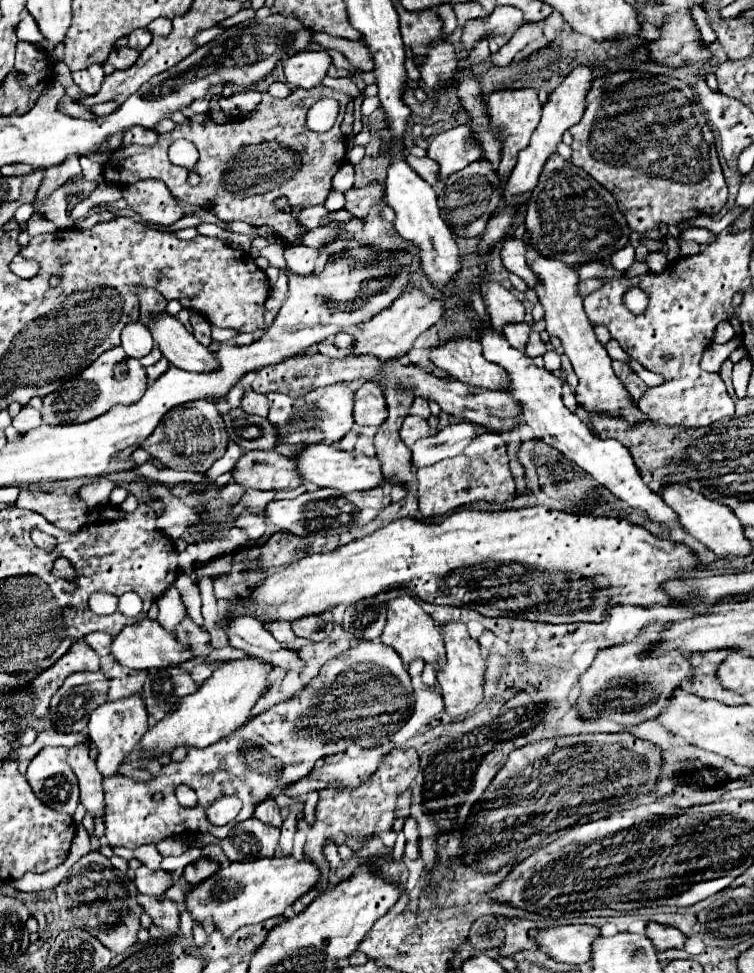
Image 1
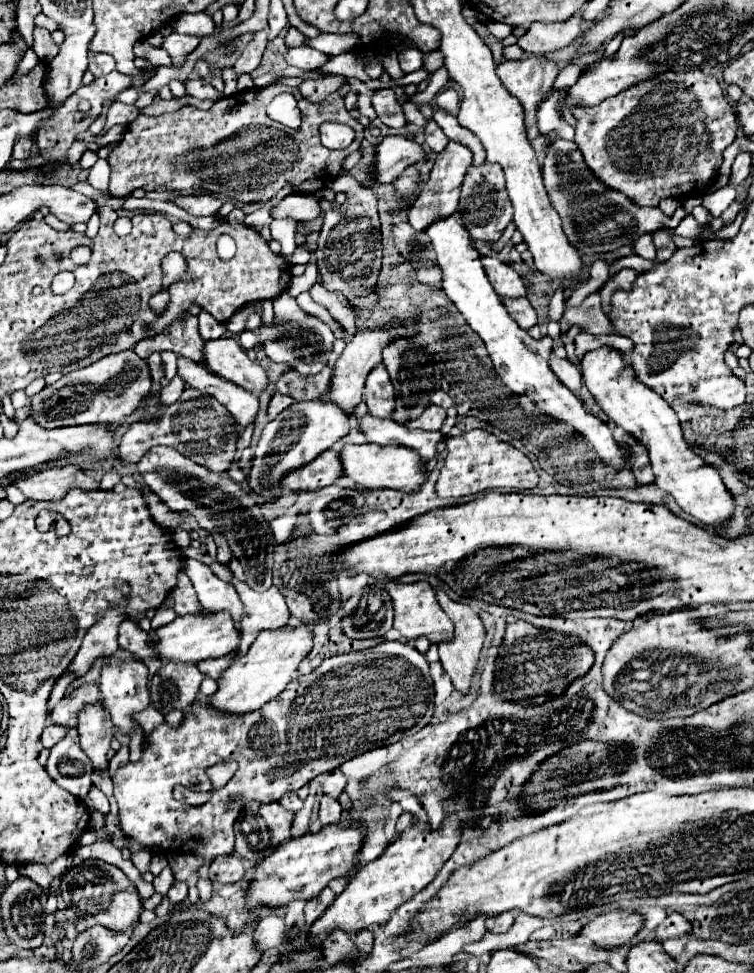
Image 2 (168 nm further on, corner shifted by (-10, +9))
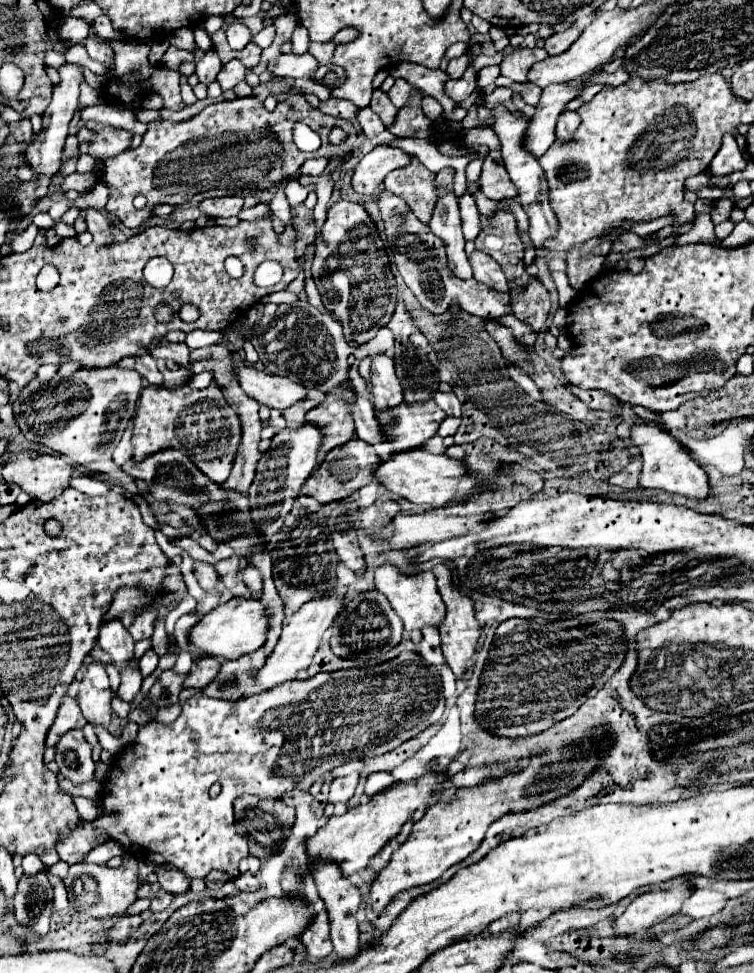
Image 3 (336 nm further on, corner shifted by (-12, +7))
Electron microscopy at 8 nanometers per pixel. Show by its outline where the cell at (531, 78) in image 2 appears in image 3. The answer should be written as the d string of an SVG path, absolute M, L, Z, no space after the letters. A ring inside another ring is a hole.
M518 47L518 49L514 49L514 51L510 51L510 53L504 55L504 59L500 63L500 69L502 69L504 77L508 77L512 81L526 83L528 69L534 63L538 63L538 61L542 61L546 57L548 57L548 53L544 49L538 49L538 47L534 47L534 49Z

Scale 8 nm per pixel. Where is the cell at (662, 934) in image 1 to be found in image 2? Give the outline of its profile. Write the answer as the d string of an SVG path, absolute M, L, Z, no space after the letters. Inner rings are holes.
M670 913L662 925L656 929L656 939L666 941L666 939L676 939L676 937L686 937L692 931L692 925L688 919L684 919L680 913Z

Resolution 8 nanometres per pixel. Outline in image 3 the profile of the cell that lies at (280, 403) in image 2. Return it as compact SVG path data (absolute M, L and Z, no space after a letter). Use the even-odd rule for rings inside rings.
M306 399L306 401L300 401L296 405L292 405L290 409L282 411L284 413L284 419L288 421L288 427L298 427L304 423L304 415L314 409L314 405L318 405L318 399Z

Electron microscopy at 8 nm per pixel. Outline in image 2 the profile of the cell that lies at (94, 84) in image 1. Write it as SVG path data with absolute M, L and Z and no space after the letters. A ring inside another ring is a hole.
M90 53L90 63L88 63L88 71L92 71L94 77L102 77L108 75L114 69L114 59L106 53Z

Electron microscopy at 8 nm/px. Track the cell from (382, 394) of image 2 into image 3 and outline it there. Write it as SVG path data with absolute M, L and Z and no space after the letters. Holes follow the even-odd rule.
M386 355L372 357L370 381L372 381L372 395L376 409L390 409L404 401L404 389L400 385L400 379L396 377L396 367L392 357Z

